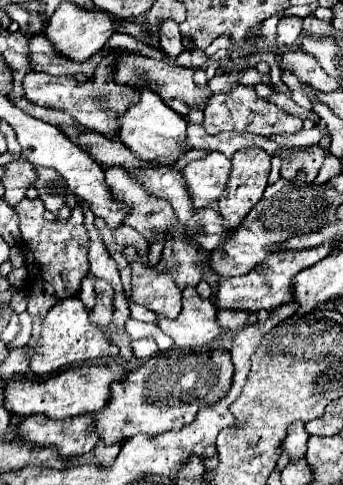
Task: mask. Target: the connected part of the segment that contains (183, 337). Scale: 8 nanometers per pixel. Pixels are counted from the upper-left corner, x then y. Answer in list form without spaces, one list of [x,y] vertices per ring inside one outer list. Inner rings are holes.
[[[195,288],[183,290],[183,308],[175,320],[159,318],[159,328],[173,338],[173,342],[181,348],[191,346],[205,346],[209,344],[219,332],[221,326],[217,324],[217,310],[209,300],[203,300]]]

